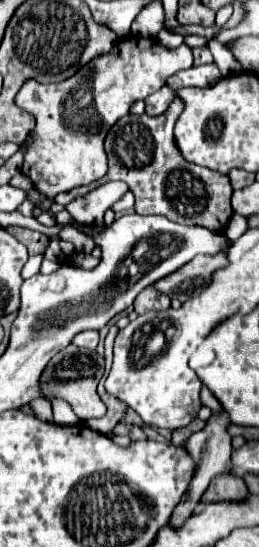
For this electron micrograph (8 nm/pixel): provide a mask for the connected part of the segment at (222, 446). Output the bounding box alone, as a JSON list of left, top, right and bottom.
[171,411,231,529]

